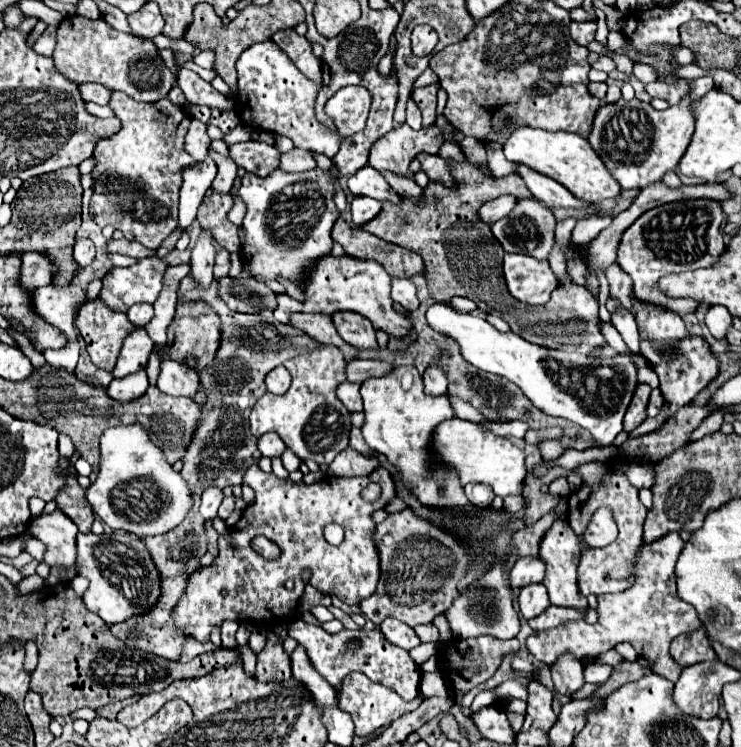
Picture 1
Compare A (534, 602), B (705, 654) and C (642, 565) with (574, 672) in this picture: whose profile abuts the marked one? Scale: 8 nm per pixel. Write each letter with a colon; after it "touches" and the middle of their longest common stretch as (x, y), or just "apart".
A: apart
B: apart
C: touches (567, 652)

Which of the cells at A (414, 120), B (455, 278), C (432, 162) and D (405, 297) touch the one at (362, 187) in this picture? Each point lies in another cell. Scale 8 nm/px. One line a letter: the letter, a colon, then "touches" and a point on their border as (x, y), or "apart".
A: apart
B: touches (392, 200)
C: apart
D: apart

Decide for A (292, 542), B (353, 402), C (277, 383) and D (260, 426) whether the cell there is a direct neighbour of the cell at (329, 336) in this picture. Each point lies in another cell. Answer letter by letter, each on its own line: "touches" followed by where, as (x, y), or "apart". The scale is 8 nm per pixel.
A: apart
B: apart
C: apart
D: touches (332, 345)

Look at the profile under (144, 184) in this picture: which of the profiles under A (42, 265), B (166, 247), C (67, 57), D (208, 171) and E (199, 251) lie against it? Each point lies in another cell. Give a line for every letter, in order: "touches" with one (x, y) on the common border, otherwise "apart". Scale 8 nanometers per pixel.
A: apart
B: touches (166, 238)
C: touches (134, 98)
D: touches (182, 168)
E: apart

